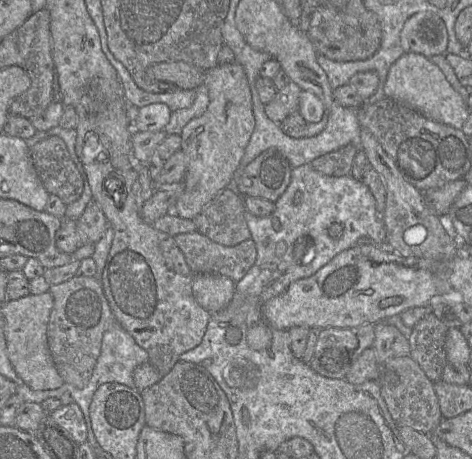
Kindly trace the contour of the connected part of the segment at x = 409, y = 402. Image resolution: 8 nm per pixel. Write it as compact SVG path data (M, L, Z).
M410 355L387 360L382 371L393 371L399 376L396 386L381 386L381 394L397 427L410 427L424 434L431 434L443 419L439 400L432 382Z

